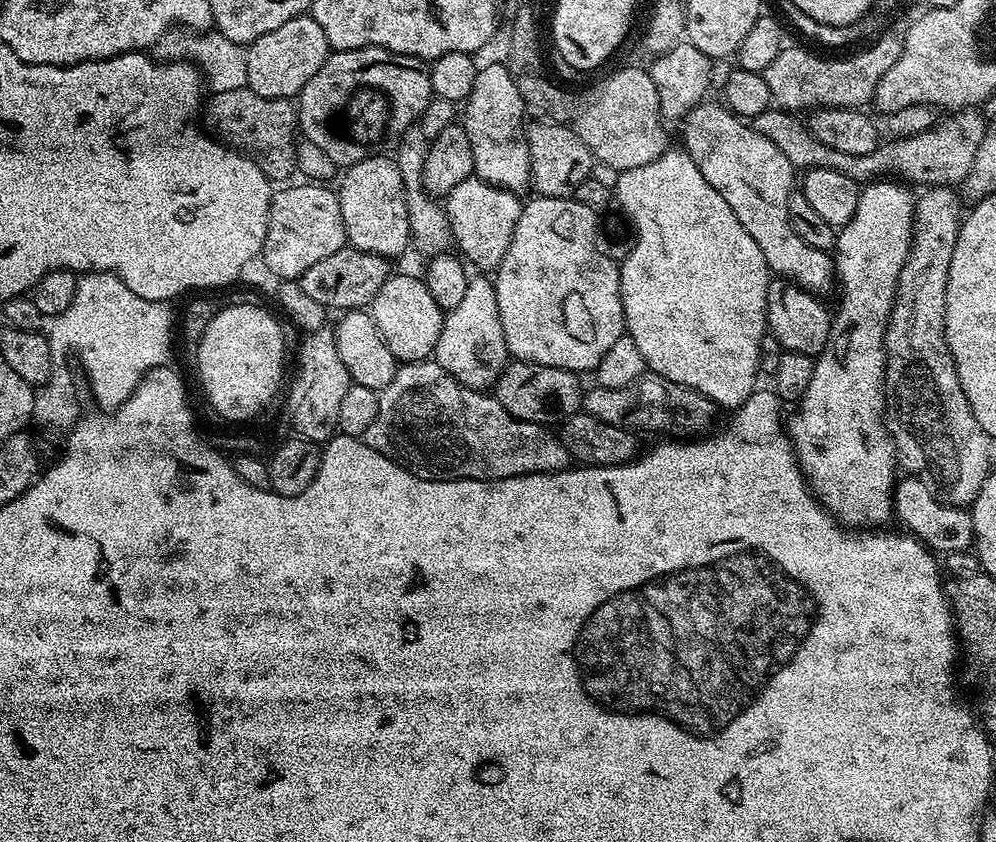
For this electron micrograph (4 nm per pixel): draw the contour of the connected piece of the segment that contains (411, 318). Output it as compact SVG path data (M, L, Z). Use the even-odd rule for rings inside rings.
M389 275L382 290L378 290L378 294L372 299L370 311L386 346L390 346L397 361L427 360L435 353L438 338L442 334L445 313L438 306L438 302L430 298L430 290L419 275Z

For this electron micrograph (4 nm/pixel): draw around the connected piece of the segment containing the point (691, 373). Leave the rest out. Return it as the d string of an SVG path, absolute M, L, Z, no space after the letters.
M669 147L663 156L654 158L654 162L650 162L648 166L634 166L634 170L620 173L614 191L620 202L623 215L627 217L634 229L634 239L631 241L628 255L619 265L624 327L627 335L632 336L634 343L638 345L647 371L666 378L670 382L678 382L682 386L692 388L695 392L700 392L706 398L713 400L721 409L735 410L739 408L741 404L748 401L753 392L757 391L756 376L758 377L760 372L760 343L768 327L770 273L766 258L762 258L762 250L758 250L758 242L754 242L754 238L750 238L750 234L746 234L742 222L738 222L738 218L734 218L734 212L730 210L730 206L726 206L726 198L722 198L722 194L718 194L718 190L714 190L714 186L710 186L710 182L706 182L706 178L699 176L698 166L694 166L688 153L679 147Z

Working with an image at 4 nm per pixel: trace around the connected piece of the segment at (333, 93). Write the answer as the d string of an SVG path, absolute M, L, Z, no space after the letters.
M355 48L354 50L346 50L345 52L333 51L329 55L328 61L322 66L322 70L318 70L318 74L314 74L314 78L310 78L310 82L306 82L306 86L299 94L298 128L302 133L303 139L314 142L314 146L320 147L322 154L326 154L326 158L333 160L337 166L349 166L360 163L363 159L370 159L372 156L384 154L389 150L395 149L400 139L404 136L404 131L417 123L416 119L427 110L428 103L433 103L433 100L428 68L425 61L419 60L416 56L398 54L385 48Z

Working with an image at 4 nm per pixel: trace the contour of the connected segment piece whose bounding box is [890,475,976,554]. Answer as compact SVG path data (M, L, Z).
M905 475L897 479L896 487L890 492L890 502L894 507L894 516L905 524L903 527L931 548L933 553L964 552L973 547L976 535L971 511L968 508L956 508L953 504L943 504L935 492L925 486L917 476Z

